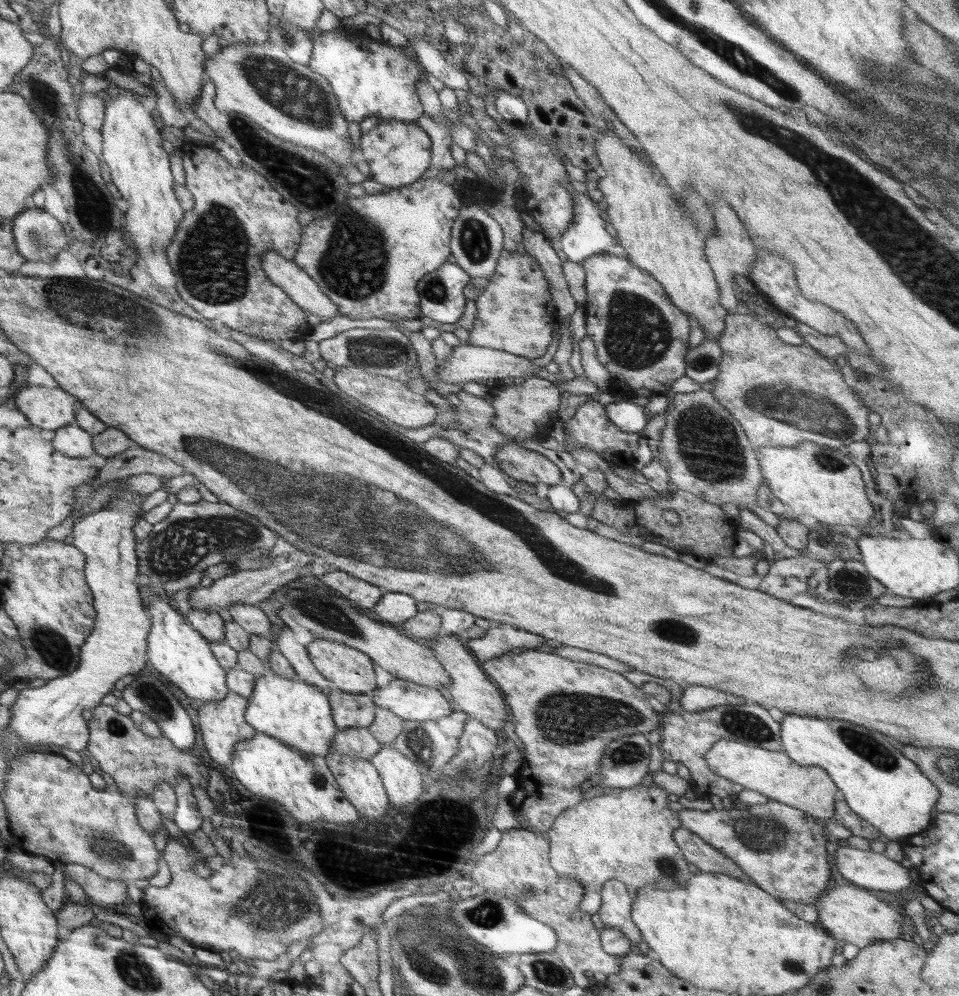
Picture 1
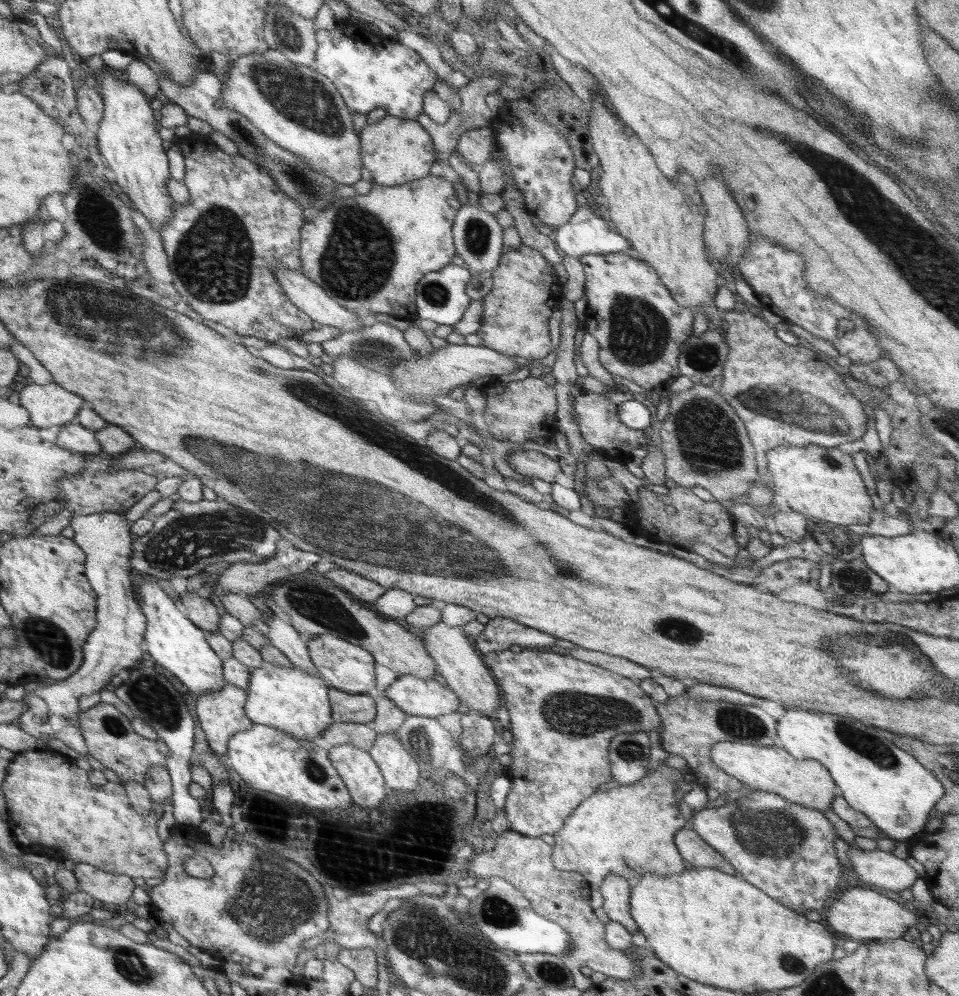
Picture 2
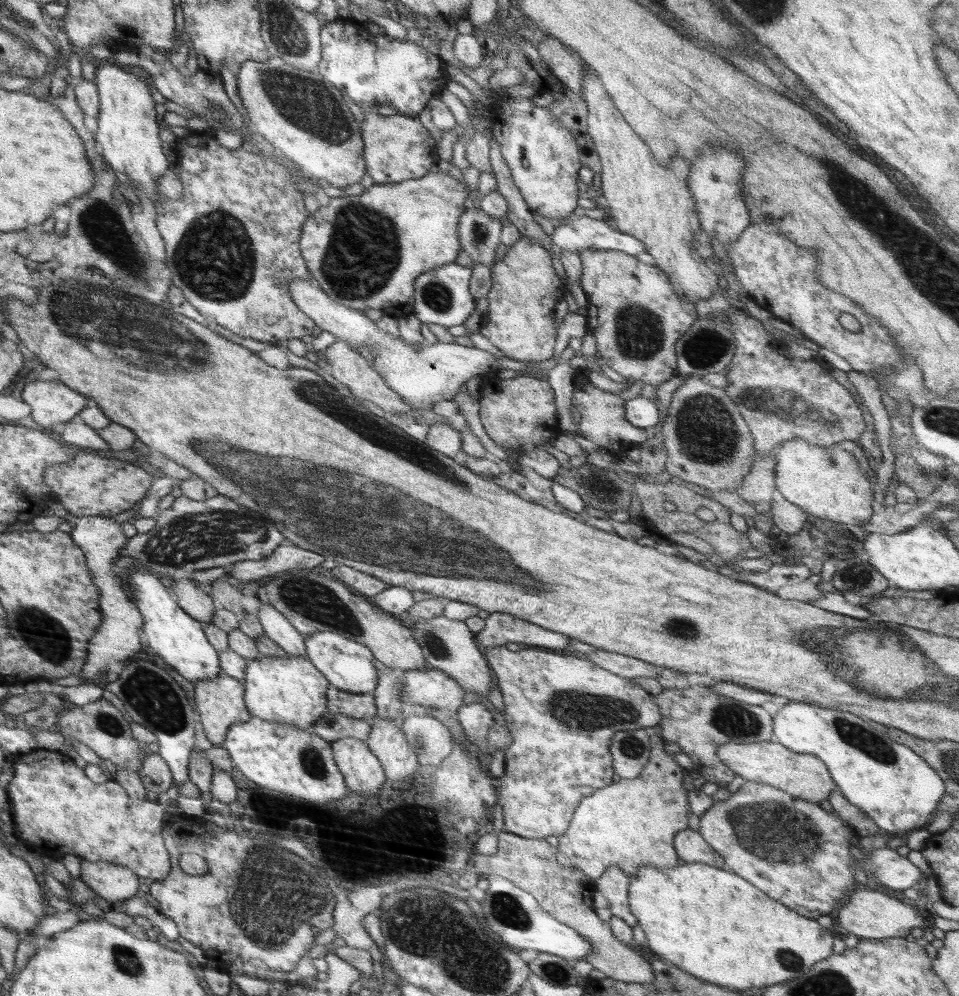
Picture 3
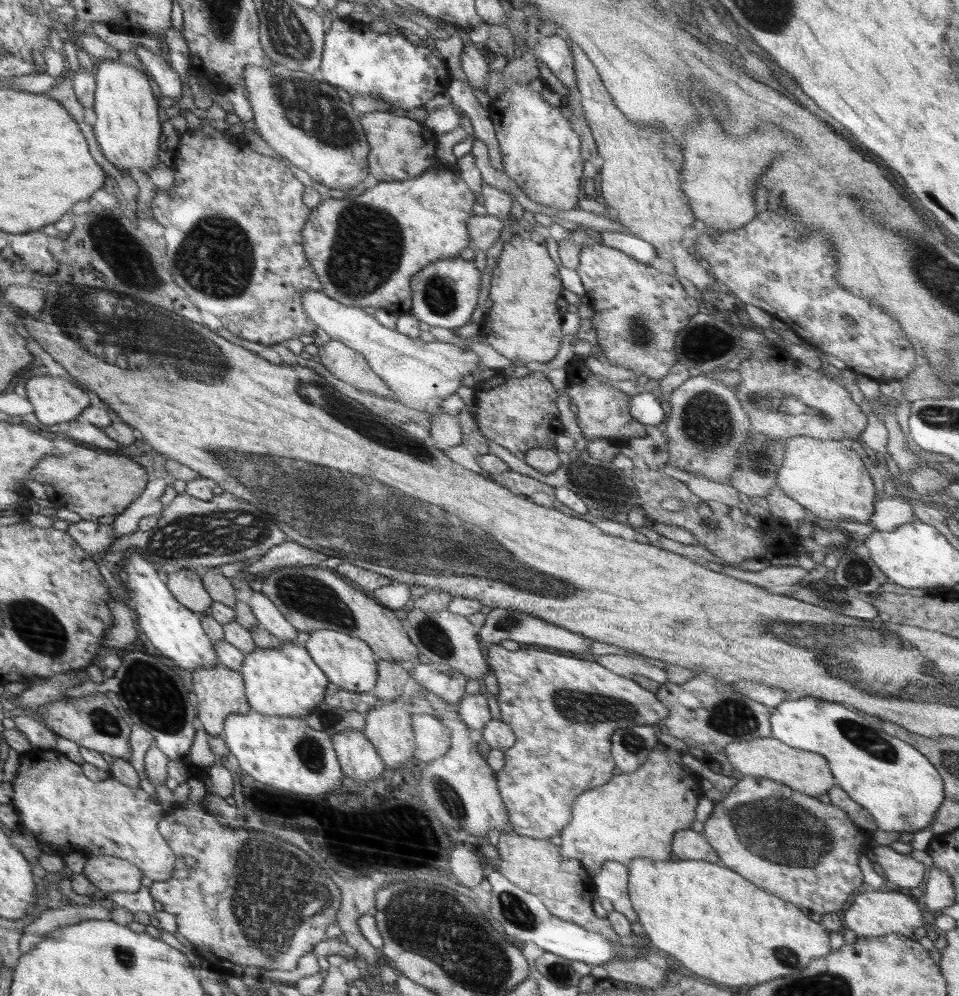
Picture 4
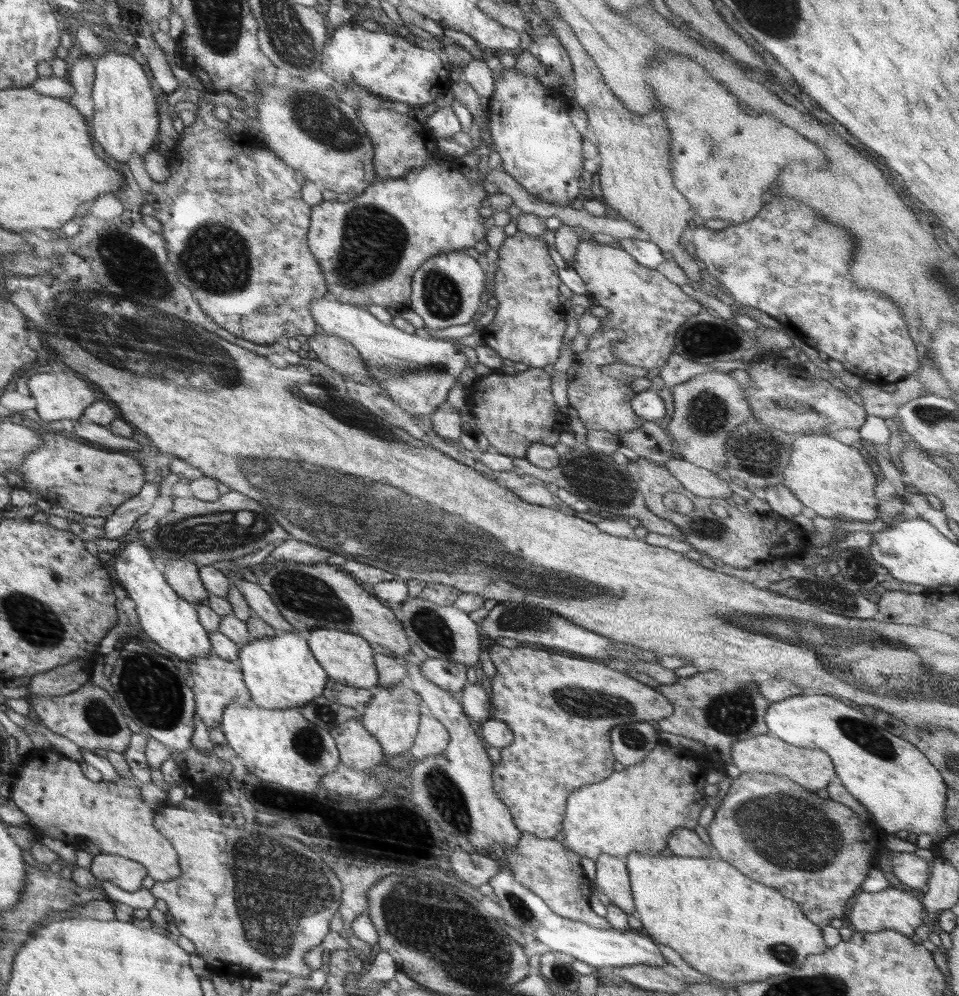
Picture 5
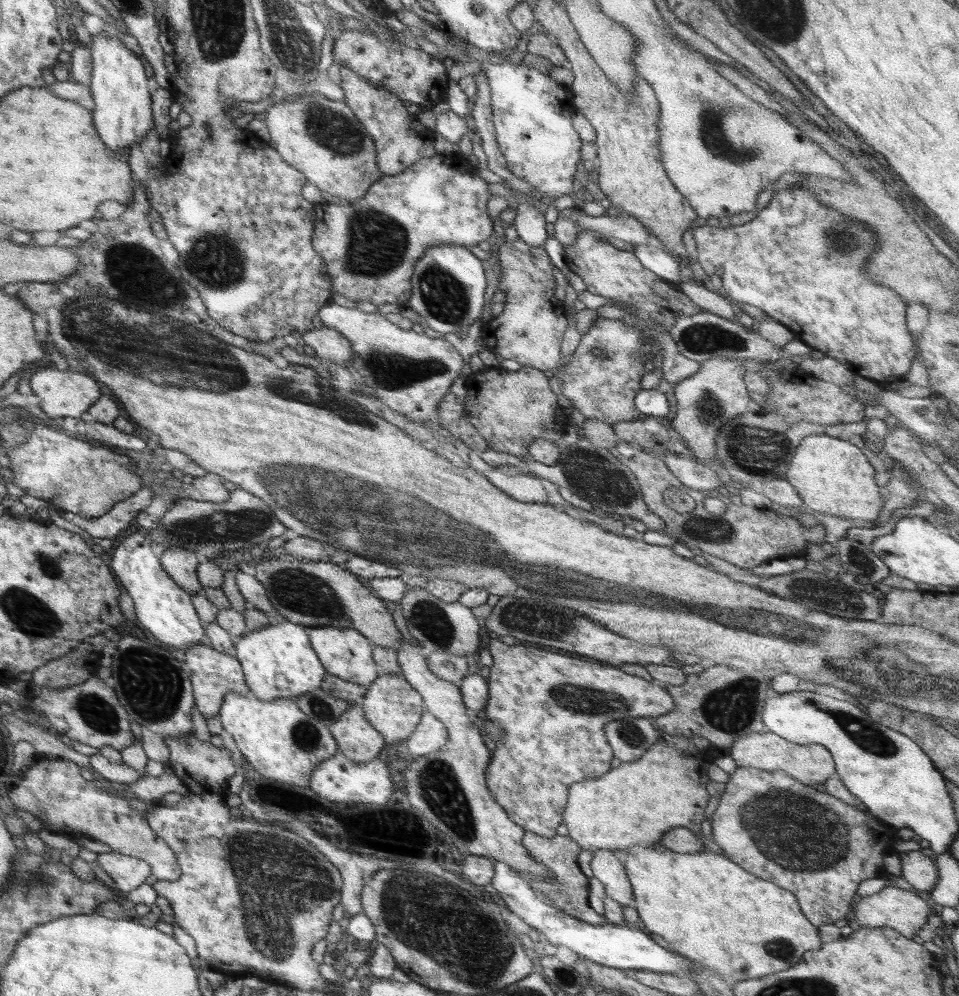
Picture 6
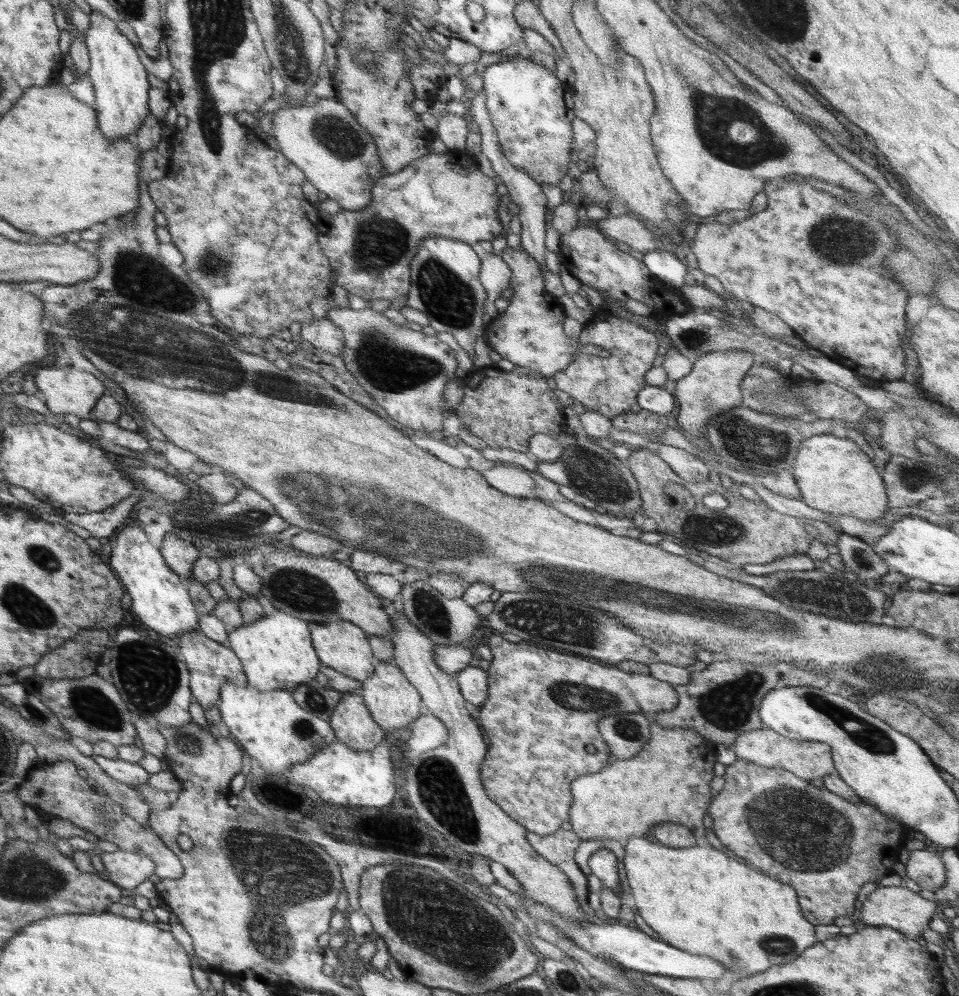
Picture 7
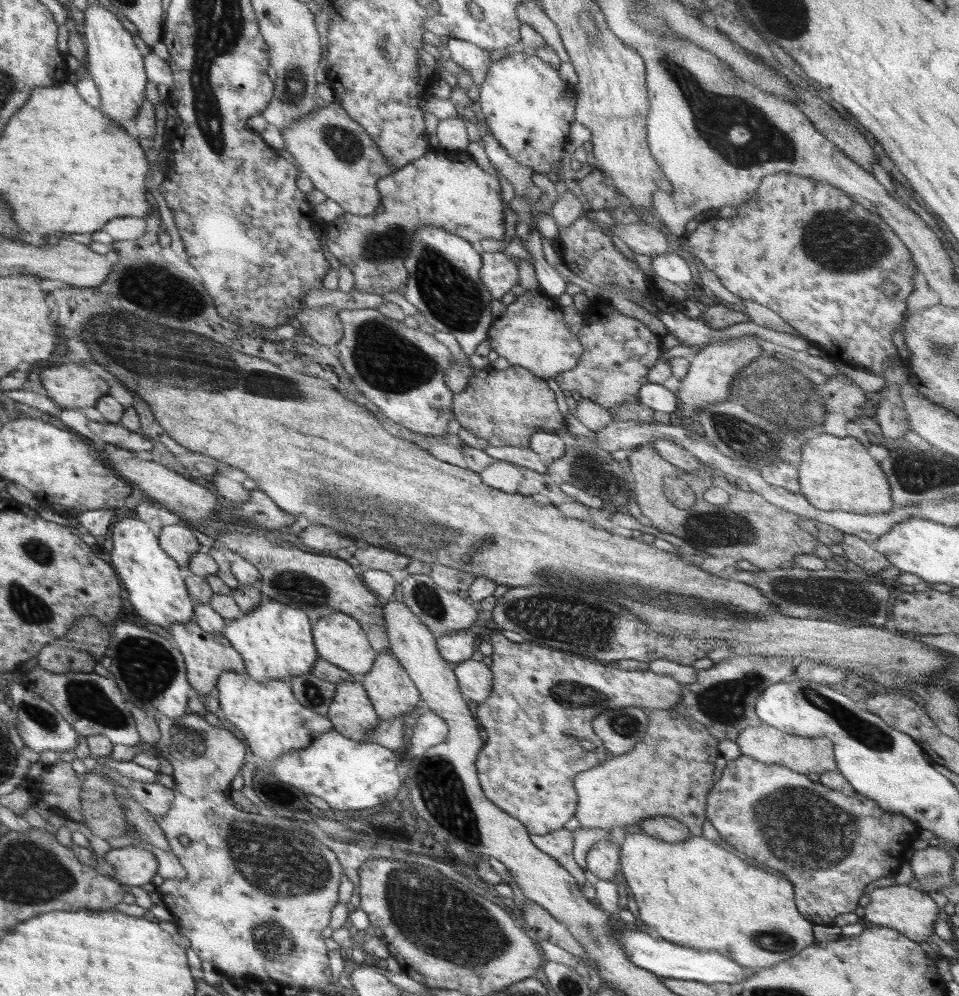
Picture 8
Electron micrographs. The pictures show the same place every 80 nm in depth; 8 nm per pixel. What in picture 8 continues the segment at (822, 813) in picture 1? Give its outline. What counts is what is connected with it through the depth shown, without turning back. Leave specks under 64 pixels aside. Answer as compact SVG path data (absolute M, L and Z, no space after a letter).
M761 721L760 726L740 732L736 741L742 755L751 756L764 764L782 764L805 775L838 770L833 755L833 742L825 736L794 736Z

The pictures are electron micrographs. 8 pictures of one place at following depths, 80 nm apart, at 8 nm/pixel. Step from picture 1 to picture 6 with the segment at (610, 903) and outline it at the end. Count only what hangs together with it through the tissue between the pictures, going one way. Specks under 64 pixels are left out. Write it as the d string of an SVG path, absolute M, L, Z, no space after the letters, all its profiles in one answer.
M598 850L593 853L590 866L594 872L594 877L604 885L607 896L624 907L632 902L632 888L625 866L618 861L612 851Z

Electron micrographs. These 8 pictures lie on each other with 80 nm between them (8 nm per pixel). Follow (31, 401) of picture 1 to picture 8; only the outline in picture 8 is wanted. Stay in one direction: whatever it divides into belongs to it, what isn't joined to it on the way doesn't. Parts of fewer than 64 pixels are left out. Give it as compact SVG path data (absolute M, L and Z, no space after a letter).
M86 364L48 368L42 372L40 380L43 392L61 409L95 407L110 389L105 380L86 368Z

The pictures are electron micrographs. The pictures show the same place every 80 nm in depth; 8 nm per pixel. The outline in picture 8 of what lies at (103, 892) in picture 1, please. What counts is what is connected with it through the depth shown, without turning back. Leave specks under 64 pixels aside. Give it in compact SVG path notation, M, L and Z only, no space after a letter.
M130 846L106 852L104 860L114 870L113 880L129 887L142 887L151 882L159 868L159 860L152 850Z

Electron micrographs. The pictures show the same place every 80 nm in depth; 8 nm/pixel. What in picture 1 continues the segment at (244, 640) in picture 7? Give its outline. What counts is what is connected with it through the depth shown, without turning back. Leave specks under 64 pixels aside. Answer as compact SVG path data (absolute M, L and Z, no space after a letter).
M266 666L263 675L260 678L256 678L253 695L247 707L246 721L258 732L279 738L284 744L295 748L300 754L312 754L313 756L326 757L331 752L331 744L333 744L333 738L337 734L331 706L325 692L308 684L298 675L287 678L283 675L278 675L268 666Z

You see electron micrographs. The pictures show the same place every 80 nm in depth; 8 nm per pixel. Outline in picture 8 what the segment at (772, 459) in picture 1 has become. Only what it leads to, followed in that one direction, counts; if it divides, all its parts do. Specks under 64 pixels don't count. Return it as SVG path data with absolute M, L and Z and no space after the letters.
M827 413L823 424L823 429L826 432L812 437L801 446L801 463L796 468L799 475L799 493L802 493L806 500L818 510L843 510L856 514L888 512L894 506L888 478L880 464L868 454L867 448L856 438L847 436L848 422L844 414Z

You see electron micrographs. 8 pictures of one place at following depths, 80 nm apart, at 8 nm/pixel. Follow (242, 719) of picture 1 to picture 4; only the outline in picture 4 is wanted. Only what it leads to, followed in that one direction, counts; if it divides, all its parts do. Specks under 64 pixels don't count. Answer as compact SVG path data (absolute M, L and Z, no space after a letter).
M215 664L213 668L195 668L192 670L193 687L199 704L199 715L203 729L210 736L222 735L227 716L231 714L248 714L251 705L246 697L246 681L242 673L224 664Z

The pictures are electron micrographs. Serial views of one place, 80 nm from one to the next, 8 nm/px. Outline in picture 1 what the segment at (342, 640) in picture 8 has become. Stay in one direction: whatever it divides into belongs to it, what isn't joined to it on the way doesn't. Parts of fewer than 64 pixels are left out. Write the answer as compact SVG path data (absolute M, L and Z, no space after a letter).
M316 639L307 644L307 651L316 670L332 683L333 688L346 693L367 694L378 688L373 669L374 663L367 654L345 644L326 639Z

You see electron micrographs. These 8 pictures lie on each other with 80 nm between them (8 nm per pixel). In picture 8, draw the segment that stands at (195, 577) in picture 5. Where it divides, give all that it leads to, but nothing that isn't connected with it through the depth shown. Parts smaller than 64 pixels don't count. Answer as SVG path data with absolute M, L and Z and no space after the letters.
M184 524L169 525L160 531L161 546L178 561L181 568L187 567L193 554L203 549L192 534L193 531Z

